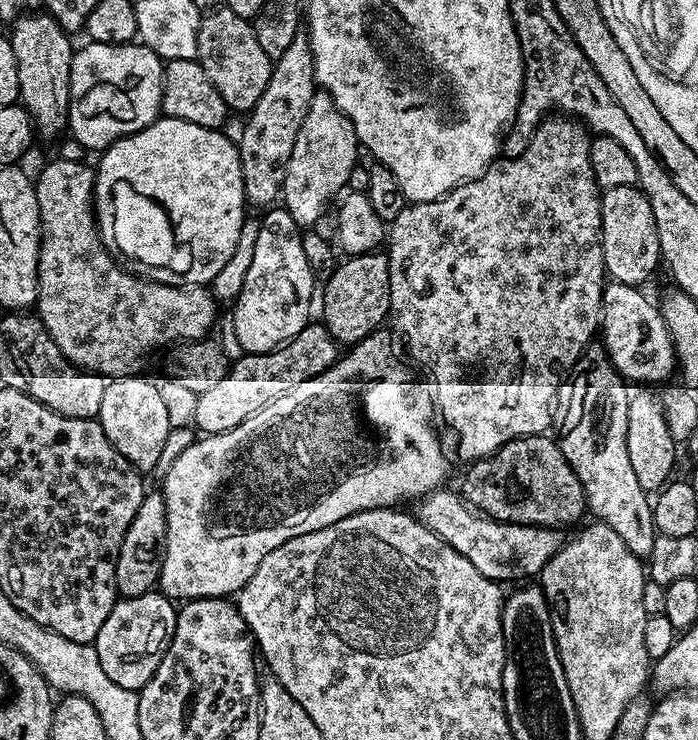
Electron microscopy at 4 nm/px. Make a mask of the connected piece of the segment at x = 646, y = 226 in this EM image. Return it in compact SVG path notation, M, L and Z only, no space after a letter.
M636 184L616 186L603 189L600 198L600 241L604 255L604 271L617 284L640 288L661 267L660 243L658 242L658 226L654 226L654 210L650 210L650 202L644 191Z

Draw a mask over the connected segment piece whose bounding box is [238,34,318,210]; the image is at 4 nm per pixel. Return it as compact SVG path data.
M299 34L290 42L290 46L282 53L272 66L270 82L266 82L266 90L262 90L262 98L247 113L240 129L238 147L242 162L242 182L244 183L244 199L259 210L267 210L281 199L284 186L284 167L288 165L290 154L294 150L294 138L298 134L298 126L302 126L302 118L306 118L312 96L318 91L316 76L314 75L314 60L308 45L307 35Z

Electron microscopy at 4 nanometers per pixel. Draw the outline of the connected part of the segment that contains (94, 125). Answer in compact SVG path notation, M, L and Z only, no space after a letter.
M94 44L77 47L70 66L70 136L87 150L109 148L124 136L150 126L161 115L165 61L145 44Z

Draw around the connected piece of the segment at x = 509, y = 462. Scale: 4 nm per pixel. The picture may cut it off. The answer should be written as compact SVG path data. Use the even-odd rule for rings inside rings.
M523 436L503 444L493 456L475 461L464 476L464 500L476 512L502 523L566 529L567 524L585 515L584 491L559 443L550 437Z

